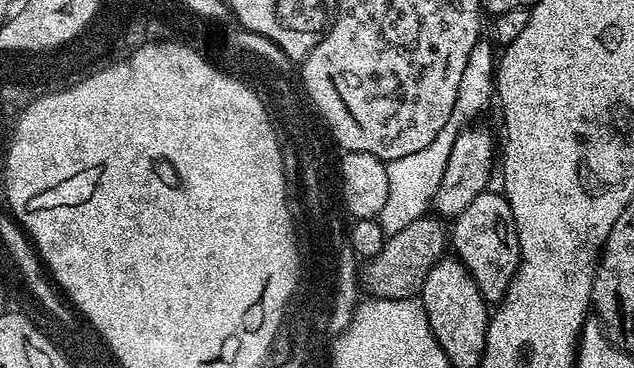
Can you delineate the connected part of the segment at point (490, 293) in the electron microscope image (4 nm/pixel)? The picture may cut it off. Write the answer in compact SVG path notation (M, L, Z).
M489 189L474 197L466 205L466 209L462 209L462 213L456 216L450 227L450 247L451 250L456 250L453 251L455 258L460 260L470 277L474 277L478 289L488 301L504 298L520 264L520 246L514 225L514 213L503 194L496 192L495 195L494 191Z

